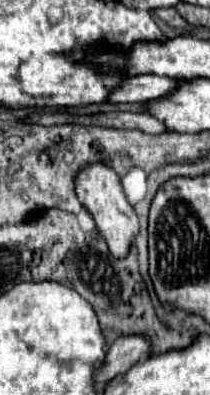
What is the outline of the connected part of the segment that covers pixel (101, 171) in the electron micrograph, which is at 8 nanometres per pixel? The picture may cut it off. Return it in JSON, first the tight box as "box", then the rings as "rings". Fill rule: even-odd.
{"box":[76,163,140,259],"rings":[[[94,163],[94,165],[90,165],[90,167],[86,167],[86,169],[82,169],[78,173],[76,193],[78,193],[78,199],[82,201],[82,205],[94,217],[96,229],[106,239],[112,257],[116,257],[116,259],[126,257],[130,245],[134,243],[134,239],[136,239],[136,235],[140,231],[140,223],[138,223],[134,207],[128,203],[128,199],[126,199],[126,195],[122,191],[118,175],[110,167],[102,165],[102,163]]]}

